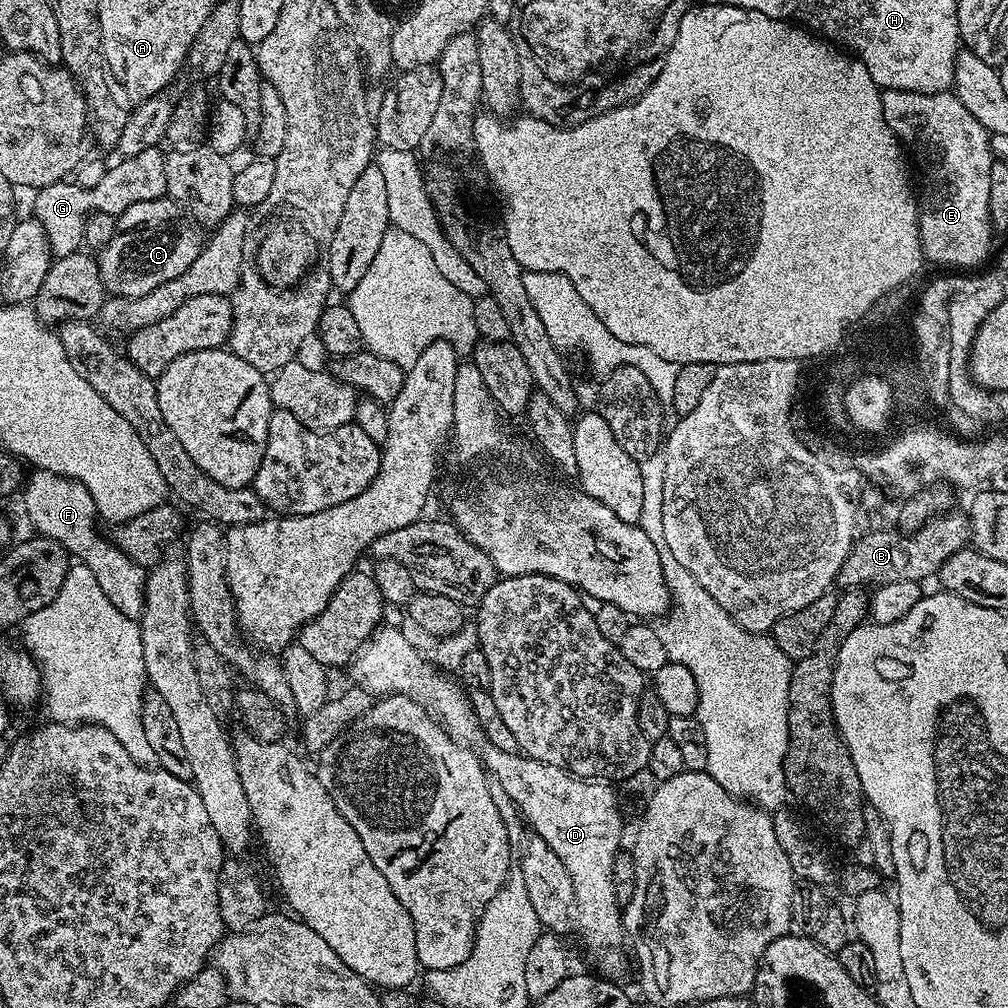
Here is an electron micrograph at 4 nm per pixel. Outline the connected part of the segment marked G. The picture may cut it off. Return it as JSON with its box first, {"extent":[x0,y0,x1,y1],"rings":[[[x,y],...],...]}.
{"extent":[34,147,166,257],"rings":[[[159,147],[142,150],[140,154],[125,156],[109,170],[105,176],[96,180],[93,188],[83,188],[80,184],[68,184],[67,179],[59,180],[39,189],[36,196],[34,219],[46,230],[53,257],[69,256],[81,251],[84,240],[84,227],[88,224],[91,212],[101,212],[104,216],[115,218],[122,215],[134,202],[163,200],[166,196],[165,153]]]}

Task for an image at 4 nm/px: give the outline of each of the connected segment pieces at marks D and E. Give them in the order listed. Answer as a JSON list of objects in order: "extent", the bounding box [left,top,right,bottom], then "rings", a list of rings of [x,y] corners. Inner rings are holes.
[{"extent":[350,626,630,974],"rings":[[[387,626],[377,628],[375,634],[356,653],[350,665],[351,683],[380,698],[399,694],[419,700],[429,713],[444,725],[449,736],[465,748],[472,749],[480,757],[480,762],[484,765],[489,777],[496,780],[498,786],[506,790],[506,794],[510,794],[521,817],[526,821],[527,827],[529,824],[532,827],[531,831],[541,836],[550,846],[550,850],[554,850],[554,854],[562,858],[562,866],[570,870],[570,882],[574,882],[576,891],[574,928],[577,933],[580,931],[581,942],[588,947],[593,962],[601,968],[597,969],[601,973],[608,974],[611,968],[624,968],[627,964],[629,967],[630,960],[626,955],[625,945],[624,948],[620,945],[623,940],[624,943],[626,940],[626,933],[622,927],[622,904],[616,901],[616,884],[612,881],[612,867],[616,864],[616,851],[620,848],[620,804],[616,801],[615,790],[612,789],[615,787],[611,783],[601,782],[595,778],[573,776],[572,773],[558,766],[540,764],[520,752],[506,754],[498,750],[498,746],[494,746],[494,742],[486,738],[471,704],[468,703],[467,695],[458,687],[457,681],[451,675],[441,671],[427,655],[424,657],[402,633],[400,628]]]},{"extent":[882,88,994,270],"rings":[[[885,88],[882,98],[882,118],[896,139],[910,153],[914,168],[920,171],[918,180],[918,230],[920,231],[920,251],[923,259],[932,264],[941,264],[944,270],[979,269],[988,251],[992,248],[994,229],[990,214],[990,170],[994,163],[990,133],[962,106],[955,91],[947,92],[907,92]]]}]

